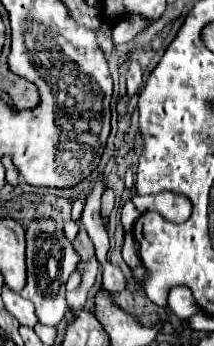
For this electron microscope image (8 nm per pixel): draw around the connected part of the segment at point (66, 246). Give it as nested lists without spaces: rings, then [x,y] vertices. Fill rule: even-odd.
[[[52,220],[32,222],[26,230],[26,266],[28,266],[28,282],[20,296],[32,300],[36,306],[36,316],[46,326],[58,326],[58,322],[66,314],[66,280],[76,270],[80,256],[74,252],[72,242],[58,230]]]

